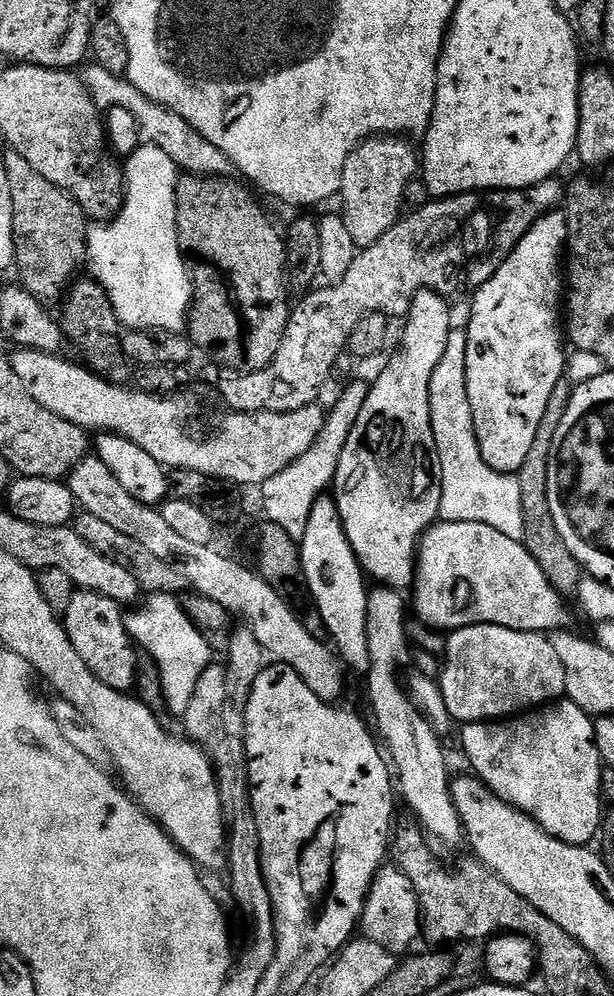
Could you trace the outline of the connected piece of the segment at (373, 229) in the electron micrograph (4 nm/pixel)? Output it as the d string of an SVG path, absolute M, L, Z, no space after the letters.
M369 138L346 158L338 200L344 203L342 215L346 230L350 230L357 249L369 248L402 219L400 207L404 204L408 183L418 172L417 149L415 152L407 142L404 138Z

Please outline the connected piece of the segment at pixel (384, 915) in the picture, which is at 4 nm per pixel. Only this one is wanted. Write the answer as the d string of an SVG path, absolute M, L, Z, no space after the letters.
M395 866L381 867L372 880L368 890L368 899L364 901L364 915L359 927L364 928L363 935L393 954L404 954L417 939L422 936L422 909L420 899L410 882L410 878Z

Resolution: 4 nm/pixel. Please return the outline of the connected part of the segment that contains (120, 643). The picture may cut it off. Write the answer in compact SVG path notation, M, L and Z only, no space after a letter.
M77 590L70 598L70 606L62 614L62 623L74 650L78 650L82 662L86 662L88 669L101 682L119 692L133 691L138 652L132 637L128 635L126 616L121 605L97 592Z

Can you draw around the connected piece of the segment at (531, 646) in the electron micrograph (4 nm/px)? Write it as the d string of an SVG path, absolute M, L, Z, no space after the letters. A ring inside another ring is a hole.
M475 624L459 628L447 637L448 653L444 656L444 673L438 676L446 710L461 725L495 722L547 706L566 693L566 670L558 659L551 639L538 632L519 632L493 624Z

